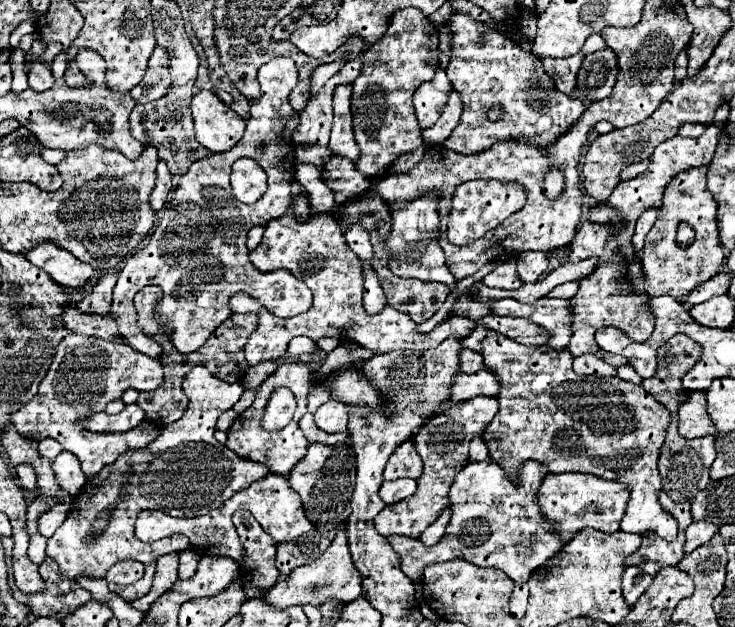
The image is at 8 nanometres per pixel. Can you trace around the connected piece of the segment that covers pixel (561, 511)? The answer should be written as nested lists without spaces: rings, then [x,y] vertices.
[[[559,473],[547,475],[539,489],[539,505],[541,511],[555,523],[557,531],[561,531],[561,539],[567,543],[573,539],[577,531],[583,527],[593,527],[603,533],[619,531],[619,523],[625,515],[627,501],[629,501],[629,487],[619,481],[607,481],[595,475],[581,475],[581,473]]]

